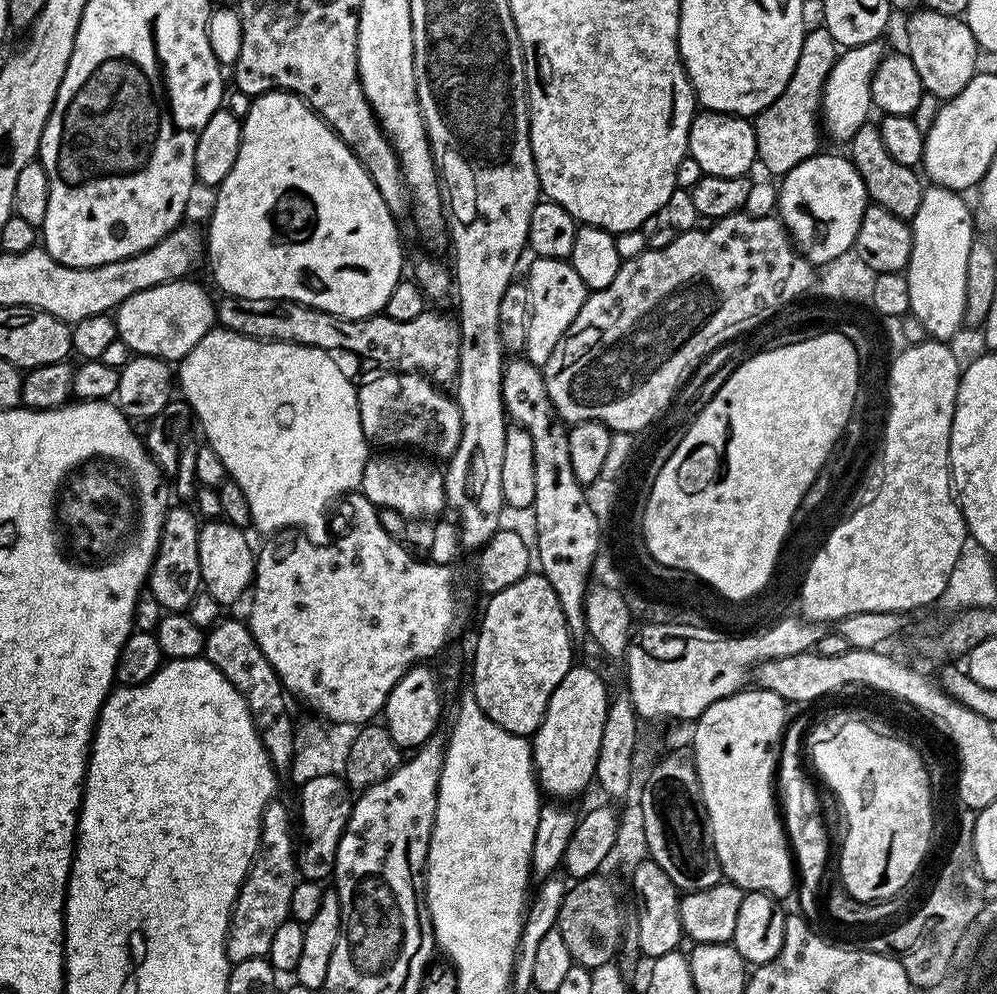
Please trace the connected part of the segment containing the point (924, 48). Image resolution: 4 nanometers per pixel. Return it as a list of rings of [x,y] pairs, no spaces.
[[[925,7],[913,11],[909,16],[912,17],[904,28],[904,36],[908,39],[906,55],[914,62],[918,78],[922,78],[925,93],[940,102],[952,100],[962,94],[962,90],[966,90],[978,71],[978,45],[967,19]]]

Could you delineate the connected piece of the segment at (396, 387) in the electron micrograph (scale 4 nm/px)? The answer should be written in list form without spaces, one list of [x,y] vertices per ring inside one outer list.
[[[385,372],[370,382],[360,384],[356,393],[362,434],[369,445],[380,450],[421,448],[433,452],[440,462],[447,462],[458,450],[462,438],[462,418],[455,399],[448,396],[427,376],[418,372]]]

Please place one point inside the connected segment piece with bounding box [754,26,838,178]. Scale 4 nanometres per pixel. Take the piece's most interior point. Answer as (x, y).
(788, 131)

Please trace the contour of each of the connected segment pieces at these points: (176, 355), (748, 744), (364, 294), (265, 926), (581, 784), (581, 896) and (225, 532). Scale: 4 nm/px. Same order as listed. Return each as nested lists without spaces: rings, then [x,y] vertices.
[[[192,278],[171,280],[158,286],[150,286],[150,290],[138,290],[138,294],[130,294],[130,298],[123,300],[119,308],[115,309],[116,335],[124,343],[129,353],[137,356],[153,356],[159,360],[179,362],[183,360],[206,334],[217,327],[217,301],[200,284],[195,284]]]
[[[752,686],[735,692],[714,702],[714,706],[707,708],[695,721],[690,745],[690,751],[696,758],[698,782],[708,811],[708,825],[723,879],[729,884],[738,885],[745,892],[765,892],[777,898],[790,895],[792,880],[794,884],[794,857],[784,830],[784,821],[778,811],[778,792],[774,787],[778,776],[778,749],[786,727],[784,708],[786,701],[769,688]]]
[[[264,92],[251,101],[248,113],[243,113],[240,129],[242,142],[238,146],[238,158],[234,158],[234,166],[230,174],[215,189],[216,205],[212,208],[212,221],[206,228],[206,261],[212,267],[212,276],[221,288],[224,296],[238,298],[270,298],[271,300],[293,300],[308,308],[317,308],[339,316],[341,320],[366,320],[369,316],[383,313],[386,298],[390,298],[394,286],[402,278],[400,272],[404,268],[404,252],[400,249],[400,232],[396,229],[397,217],[386,206],[378,186],[370,178],[370,174],[358,162],[358,158],[342,142],[342,138],[333,128],[309,106],[301,96],[293,92]]]
[[[274,798],[264,807],[264,817],[260,823],[260,850],[232,904],[226,942],[228,958],[232,964],[246,962],[246,958],[267,957],[278,926],[290,919],[290,894],[294,894],[294,886],[298,883],[297,847],[293,809],[291,812],[280,798]]]
[[[573,666],[566,678],[558,682],[540,728],[530,740],[536,779],[539,787],[552,795],[549,797],[576,796],[588,783],[593,783],[609,703],[610,691],[592,668]]]
[[[604,874],[577,880],[568,889],[562,902],[556,927],[570,952],[573,963],[594,969],[611,963],[621,947],[624,929],[624,912],[620,909],[620,896]]]
[[[223,518],[209,519],[200,524],[198,534],[198,562],[202,574],[203,591],[209,592],[221,606],[236,604],[245,599],[256,579],[256,552],[248,541],[249,533],[243,528],[229,524]]]

